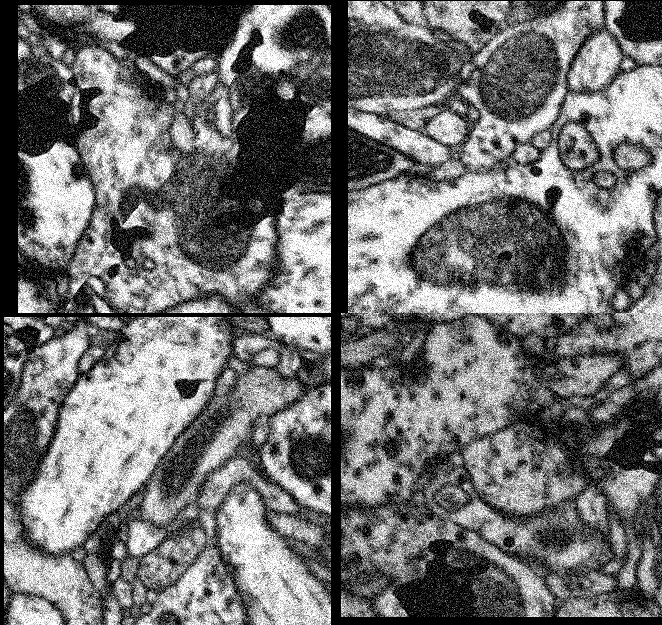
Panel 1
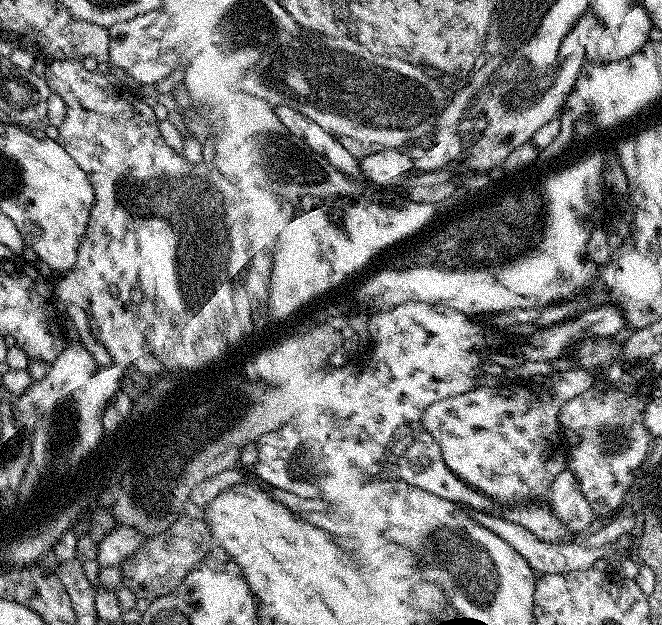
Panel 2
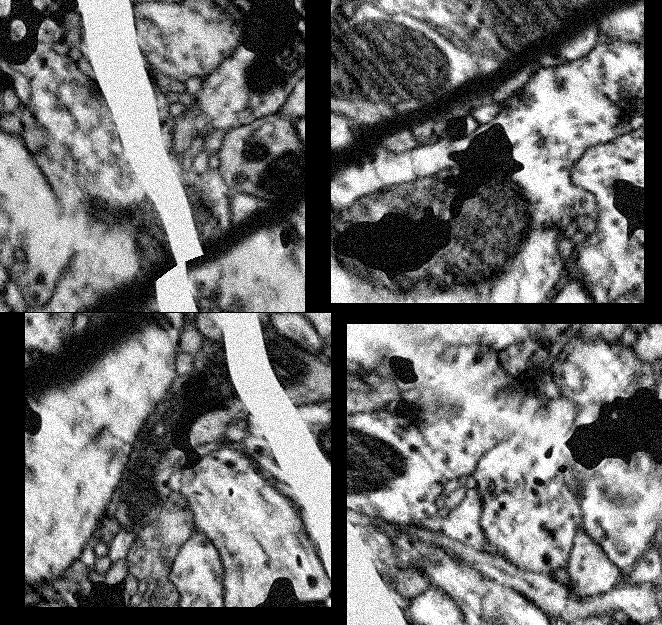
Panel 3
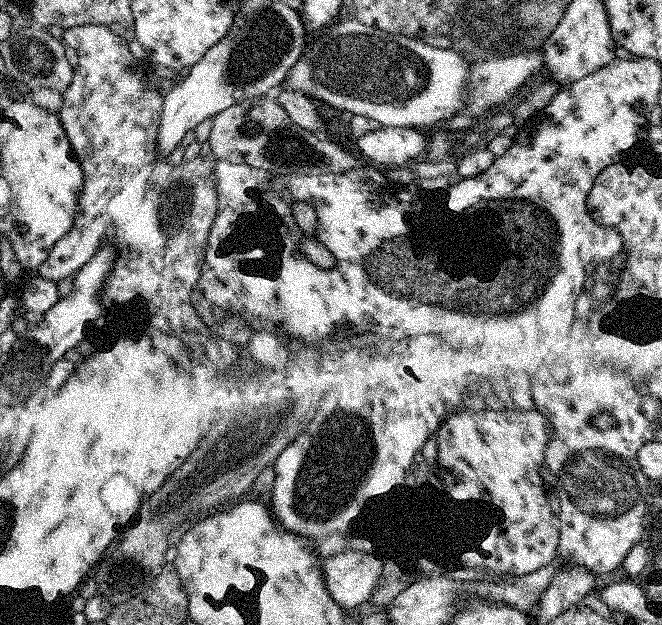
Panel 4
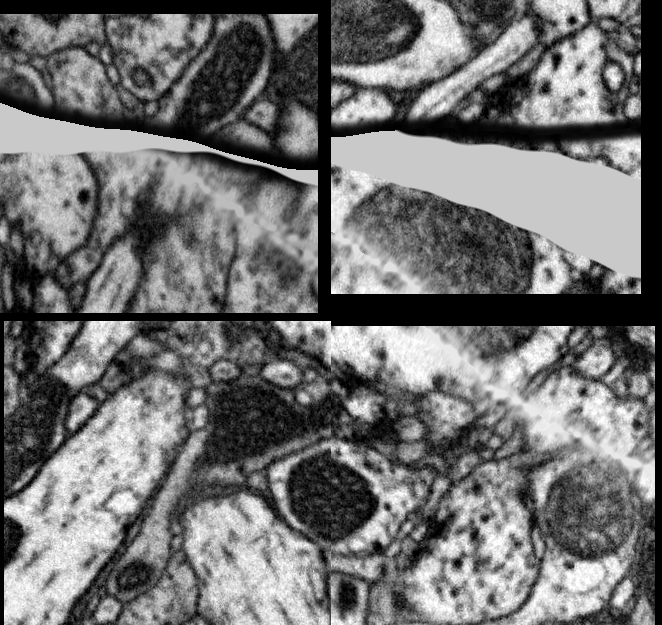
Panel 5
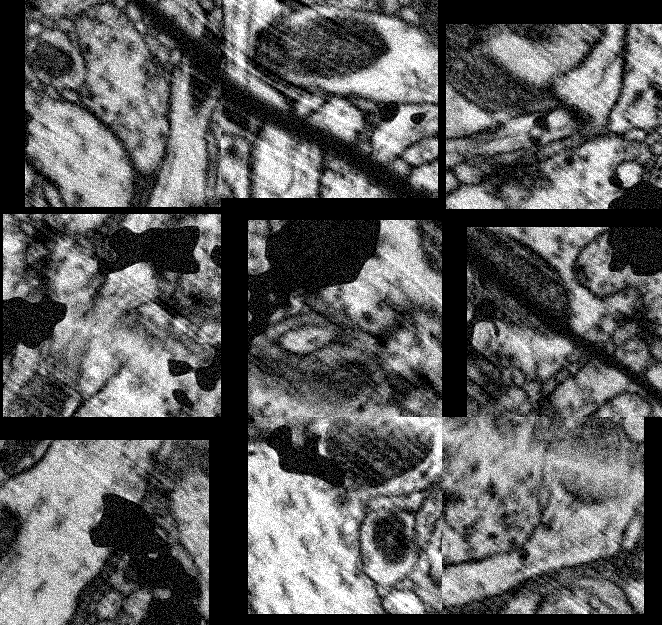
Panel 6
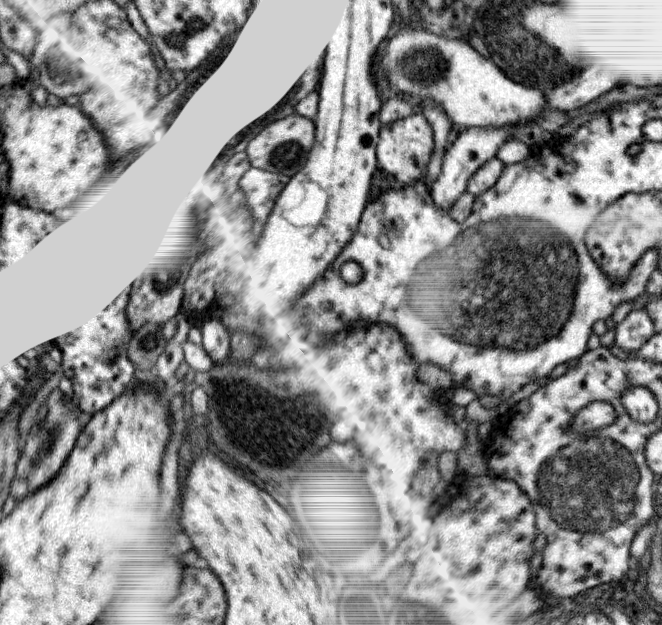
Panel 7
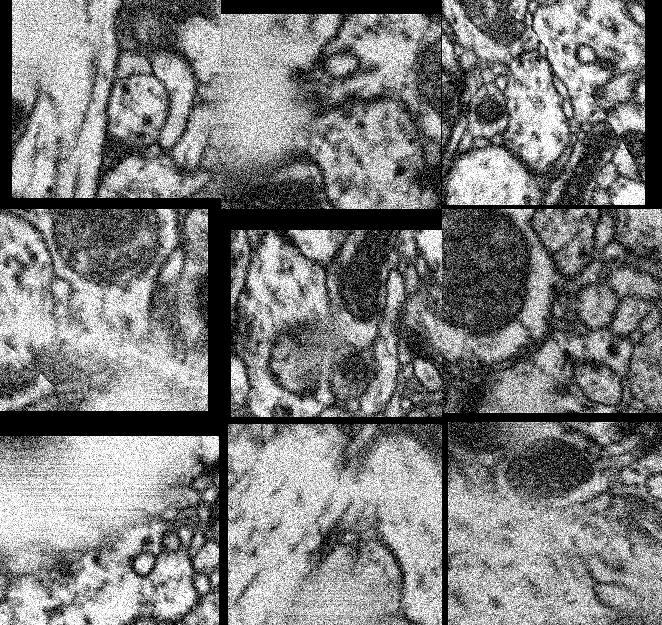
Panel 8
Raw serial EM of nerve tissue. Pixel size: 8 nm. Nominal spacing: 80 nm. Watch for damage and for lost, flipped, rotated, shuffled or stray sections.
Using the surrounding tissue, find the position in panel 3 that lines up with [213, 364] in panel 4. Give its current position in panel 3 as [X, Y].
[195, 324]

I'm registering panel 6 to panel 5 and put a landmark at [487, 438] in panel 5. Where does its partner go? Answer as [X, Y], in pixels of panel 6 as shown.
[523, 401]

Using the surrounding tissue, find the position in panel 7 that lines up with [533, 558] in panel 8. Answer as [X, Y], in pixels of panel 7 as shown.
[311, 619]

